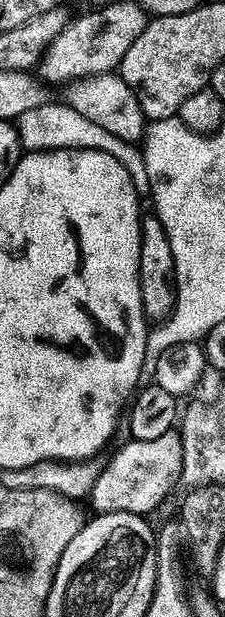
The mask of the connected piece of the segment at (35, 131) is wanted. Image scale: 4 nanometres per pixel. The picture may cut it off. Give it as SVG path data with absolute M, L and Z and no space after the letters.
M47 102L28 110L23 116L17 117L16 127L23 149L31 152L47 152L53 148L91 148L104 150L112 154L128 170L132 182L136 186L139 197L146 198L150 194L148 182L148 166L144 166L142 149L137 143L118 138L116 134L108 134L104 126L96 126L96 122L88 122L84 114L76 114L76 110L65 102Z

